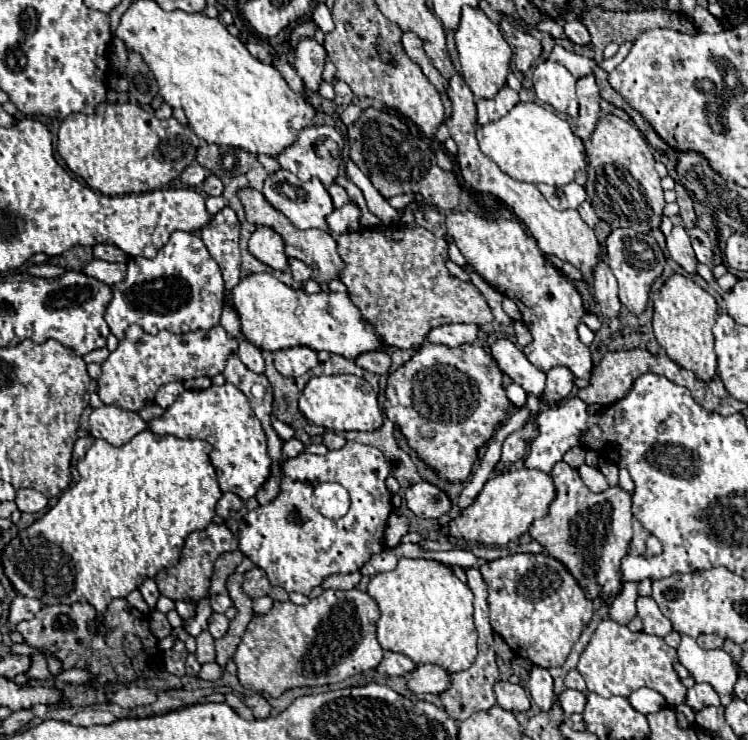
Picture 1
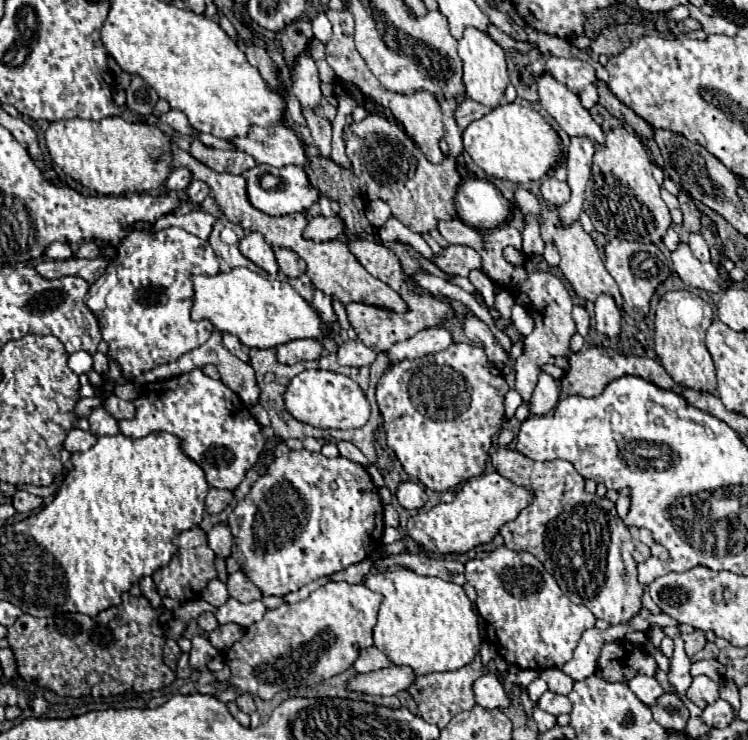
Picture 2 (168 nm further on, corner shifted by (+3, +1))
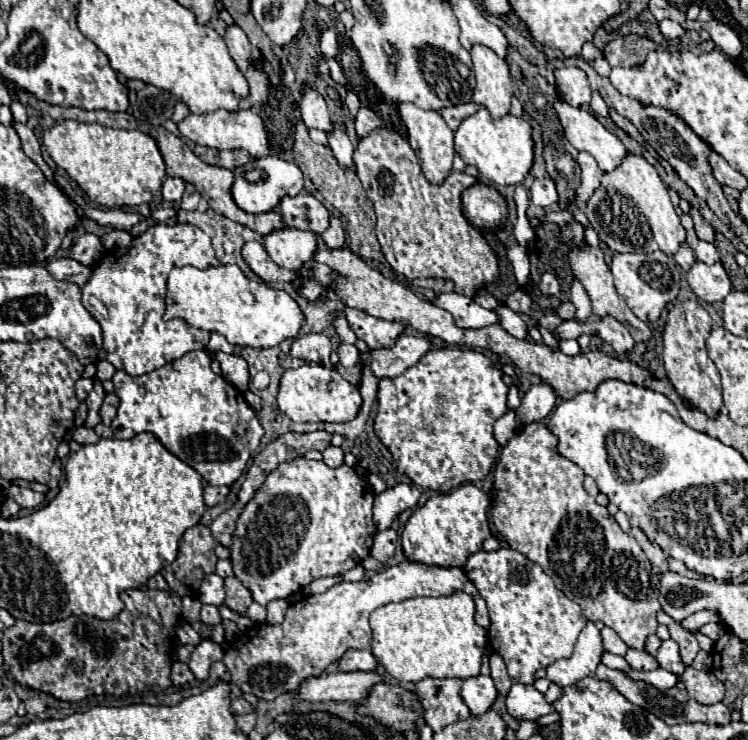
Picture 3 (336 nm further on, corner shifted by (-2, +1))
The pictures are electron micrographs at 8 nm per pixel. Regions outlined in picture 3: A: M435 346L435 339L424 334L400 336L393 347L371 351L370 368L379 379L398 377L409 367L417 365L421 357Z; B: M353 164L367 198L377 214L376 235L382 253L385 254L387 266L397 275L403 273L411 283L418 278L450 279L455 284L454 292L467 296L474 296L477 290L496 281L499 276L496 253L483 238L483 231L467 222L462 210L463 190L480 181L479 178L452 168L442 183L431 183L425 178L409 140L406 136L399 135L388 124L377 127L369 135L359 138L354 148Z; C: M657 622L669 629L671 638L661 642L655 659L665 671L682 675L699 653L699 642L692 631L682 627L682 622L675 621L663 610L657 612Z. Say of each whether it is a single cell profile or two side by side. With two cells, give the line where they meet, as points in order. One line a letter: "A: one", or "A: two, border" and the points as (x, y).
A: one
B: one
C: two, border (670, 639), (677, 644), (680, 658), (688, 665)

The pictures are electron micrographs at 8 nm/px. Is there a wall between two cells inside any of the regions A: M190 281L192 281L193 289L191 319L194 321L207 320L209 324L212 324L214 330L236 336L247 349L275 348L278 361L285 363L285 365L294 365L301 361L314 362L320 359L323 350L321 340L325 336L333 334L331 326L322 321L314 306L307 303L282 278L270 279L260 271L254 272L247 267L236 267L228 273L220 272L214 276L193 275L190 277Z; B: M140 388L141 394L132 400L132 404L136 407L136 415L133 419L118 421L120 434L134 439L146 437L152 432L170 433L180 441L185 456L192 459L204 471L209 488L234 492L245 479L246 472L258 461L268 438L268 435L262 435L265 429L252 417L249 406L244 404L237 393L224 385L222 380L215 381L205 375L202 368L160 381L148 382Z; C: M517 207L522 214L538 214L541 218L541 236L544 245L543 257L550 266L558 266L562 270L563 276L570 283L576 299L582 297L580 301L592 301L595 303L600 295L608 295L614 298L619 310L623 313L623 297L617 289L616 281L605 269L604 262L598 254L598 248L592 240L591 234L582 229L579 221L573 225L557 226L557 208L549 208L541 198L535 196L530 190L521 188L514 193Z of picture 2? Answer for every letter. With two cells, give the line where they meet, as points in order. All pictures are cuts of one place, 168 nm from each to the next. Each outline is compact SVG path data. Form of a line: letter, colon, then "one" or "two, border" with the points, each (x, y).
A: two, border (320, 340), (317, 338), (296, 338), (274, 347)
B: one
C: two, border (545, 242), (549, 240), (557, 250), (559, 255), (558, 265)

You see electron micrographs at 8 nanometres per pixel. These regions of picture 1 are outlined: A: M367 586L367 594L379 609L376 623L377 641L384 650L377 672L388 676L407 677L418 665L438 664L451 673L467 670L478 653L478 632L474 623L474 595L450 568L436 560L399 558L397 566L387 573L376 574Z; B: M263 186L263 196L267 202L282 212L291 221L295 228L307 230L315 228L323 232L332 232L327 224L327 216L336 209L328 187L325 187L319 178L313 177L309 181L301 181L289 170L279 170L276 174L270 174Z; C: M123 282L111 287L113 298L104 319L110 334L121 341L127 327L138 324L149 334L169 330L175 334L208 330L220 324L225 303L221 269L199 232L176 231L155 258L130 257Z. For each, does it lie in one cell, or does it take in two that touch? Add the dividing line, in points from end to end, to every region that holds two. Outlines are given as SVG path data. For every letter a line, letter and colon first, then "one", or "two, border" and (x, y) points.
A: two, border (384, 651), (390, 650), (403, 653), (417, 665)
B: one
C: one

